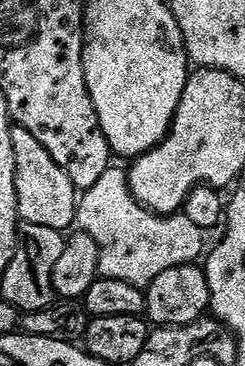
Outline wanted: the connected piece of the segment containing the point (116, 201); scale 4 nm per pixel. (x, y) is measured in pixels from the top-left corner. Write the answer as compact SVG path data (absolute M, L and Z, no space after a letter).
M111 168L81 195L76 226L81 233L92 236L98 245L98 272L101 277L124 280L133 286L149 287L160 272L168 268L189 266L203 257L204 232L188 220L184 212L163 216L140 205L130 190L125 169Z

